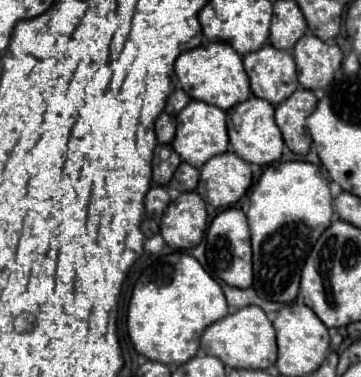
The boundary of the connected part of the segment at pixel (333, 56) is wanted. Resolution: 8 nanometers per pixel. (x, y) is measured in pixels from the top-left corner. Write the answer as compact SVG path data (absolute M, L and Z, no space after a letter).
M307 33L295 43L293 57L299 85L315 91L327 87L333 81L335 71L341 67L343 51L337 45L329 45L319 37Z

